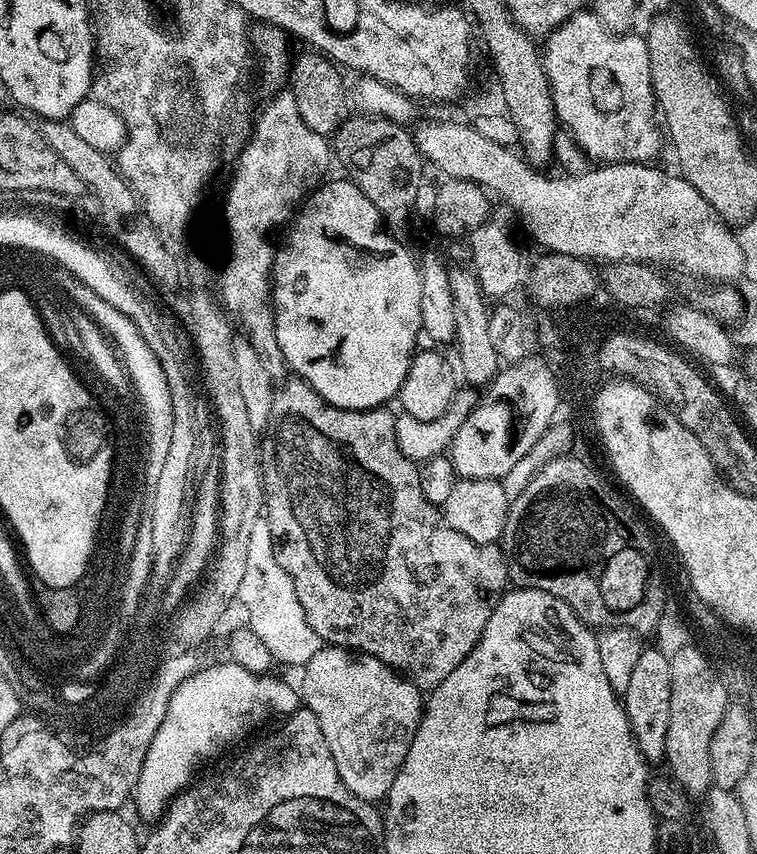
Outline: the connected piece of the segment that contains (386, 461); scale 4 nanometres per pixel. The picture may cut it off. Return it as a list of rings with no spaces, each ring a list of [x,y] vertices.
[[[299,378],[291,379],[286,381],[281,388],[279,385],[272,393],[272,418],[266,429],[266,439],[262,444],[262,459],[260,462],[260,468],[264,471],[264,512],[266,513],[266,520],[268,516],[269,528],[267,528],[267,531],[274,541],[274,551],[278,557],[278,563],[281,568],[286,570],[286,574],[294,582],[294,590],[297,591],[298,600],[302,604],[302,610],[305,611],[306,622],[321,636],[325,645],[346,648],[357,654],[378,658],[382,663],[389,664],[401,676],[407,676],[408,681],[414,687],[419,688],[421,693],[431,694],[435,692],[438,686],[442,686],[446,682],[446,678],[450,678],[454,674],[454,670],[458,670],[462,666],[462,662],[468,658],[470,650],[474,650],[474,646],[483,638],[486,622],[490,622],[490,614],[494,614],[494,606],[498,606],[500,599],[506,594],[505,589],[509,587],[510,581],[508,579],[508,559],[504,557],[503,547],[496,544],[470,542],[470,538],[466,538],[466,534],[458,534],[458,530],[454,530],[448,525],[447,520],[444,519],[443,511],[437,505],[431,504],[426,498],[426,494],[422,492],[420,468],[417,461],[406,458],[406,454],[402,454],[402,450],[398,448],[396,416],[393,413],[388,413],[389,409],[387,407],[367,408],[365,412],[355,412],[349,408],[335,408],[333,404],[322,399],[305,380]]]

